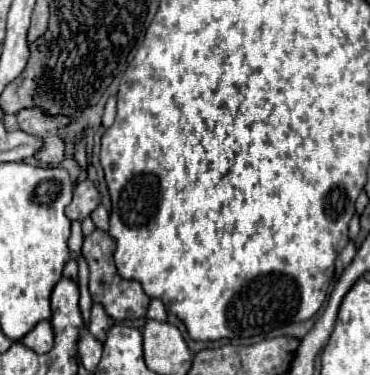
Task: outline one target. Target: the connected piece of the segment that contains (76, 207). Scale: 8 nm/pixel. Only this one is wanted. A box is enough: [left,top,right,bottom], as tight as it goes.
[67,179,99,221]

